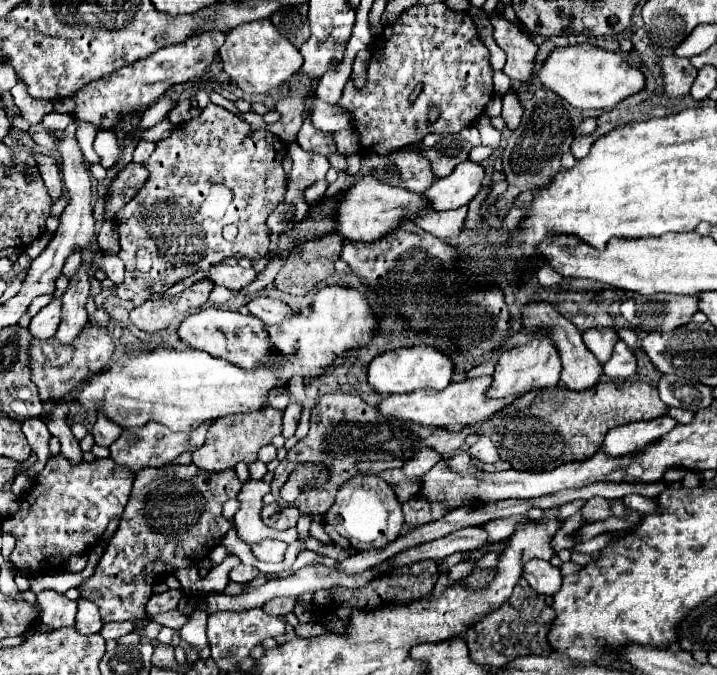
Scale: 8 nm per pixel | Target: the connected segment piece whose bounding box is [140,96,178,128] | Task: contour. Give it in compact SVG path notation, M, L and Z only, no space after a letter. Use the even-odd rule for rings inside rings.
M170 96L160 98L154 106L150 106L150 108L144 112L144 116L142 116L142 120L140 120L140 126L142 126L142 128L148 128L148 126L154 126L156 122L164 120L164 118L168 116L168 112L170 112L176 104L178 104L178 102L176 102L174 98L170 98Z

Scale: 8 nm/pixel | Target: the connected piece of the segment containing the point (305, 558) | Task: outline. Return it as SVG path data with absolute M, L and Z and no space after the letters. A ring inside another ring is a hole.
M302 550L302 552L298 554L298 558L296 558L294 566L292 566L292 572L296 572L296 570L304 568L306 564L310 564L310 562L314 562L314 560L318 560L318 562L324 562L324 564L332 564L332 566L334 566L334 564L338 564L337 560L326 558L326 556L320 556L320 554L312 552L312 550Z

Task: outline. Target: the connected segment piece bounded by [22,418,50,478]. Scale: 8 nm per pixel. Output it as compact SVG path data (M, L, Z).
M32 418L32 420L24 420L22 422L22 432L30 444L30 448L34 450L34 454L38 456L38 462L28 470L28 476L34 478L40 470L42 464L46 464L46 458L50 456L48 452L48 440L50 440L50 432L46 428L46 422L42 418Z

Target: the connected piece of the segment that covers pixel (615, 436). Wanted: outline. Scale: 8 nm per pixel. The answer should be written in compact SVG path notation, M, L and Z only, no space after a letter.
M664 414L664 416L660 416L660 420L648 420L648 422L636 422L636 424L618 426L618 428L614 428L614 430L610 430L606 434L604 450L610 456L630 454L630 452L642 448L644 444L656 440L658 436L664 436L676 424L678 424L678 420Z

